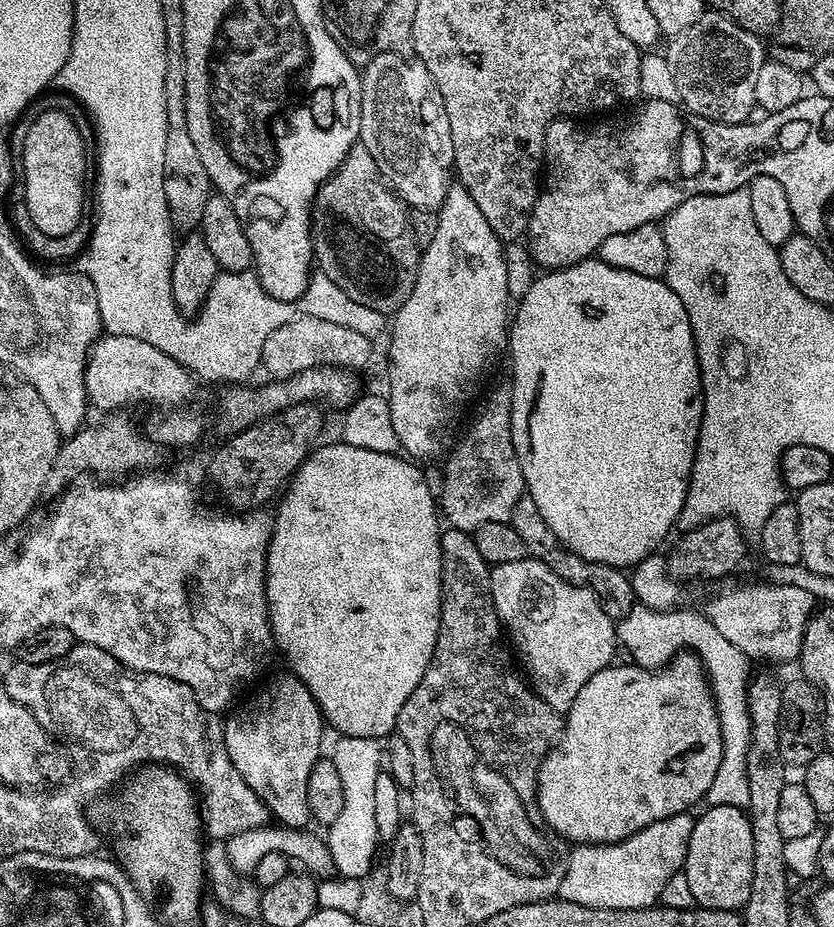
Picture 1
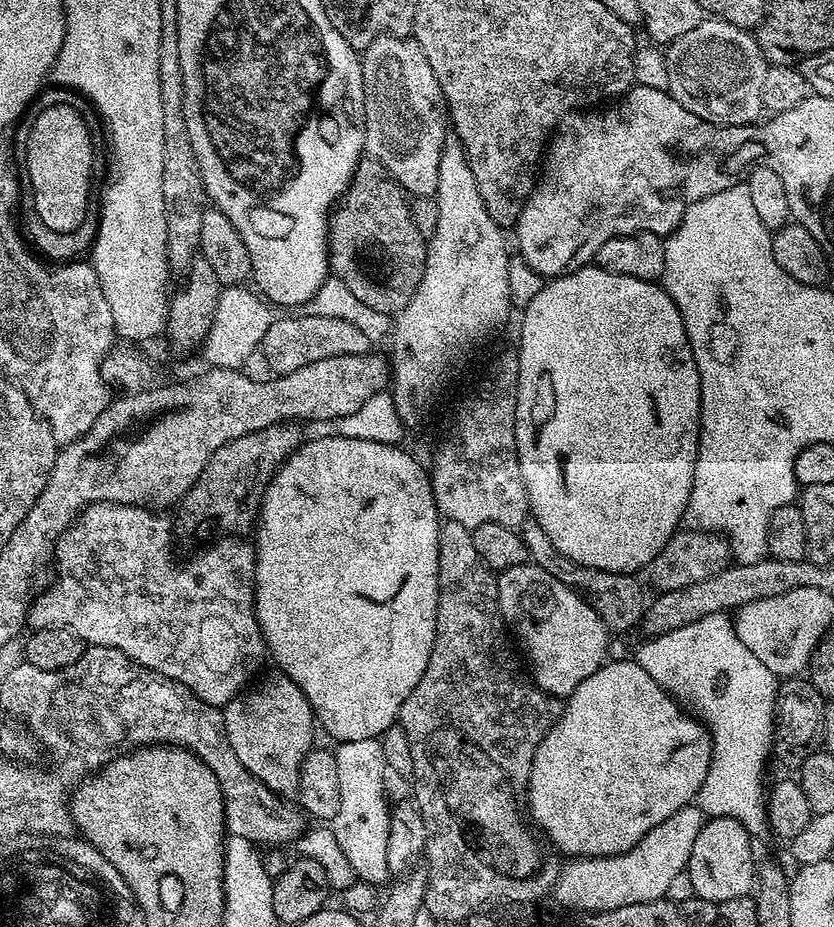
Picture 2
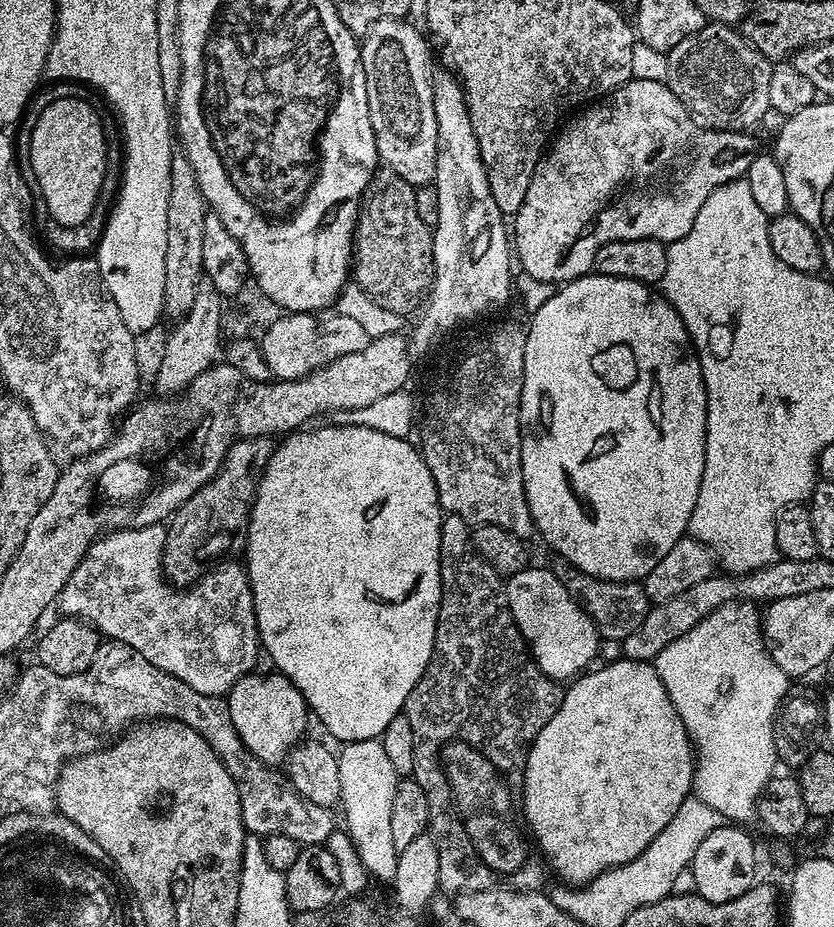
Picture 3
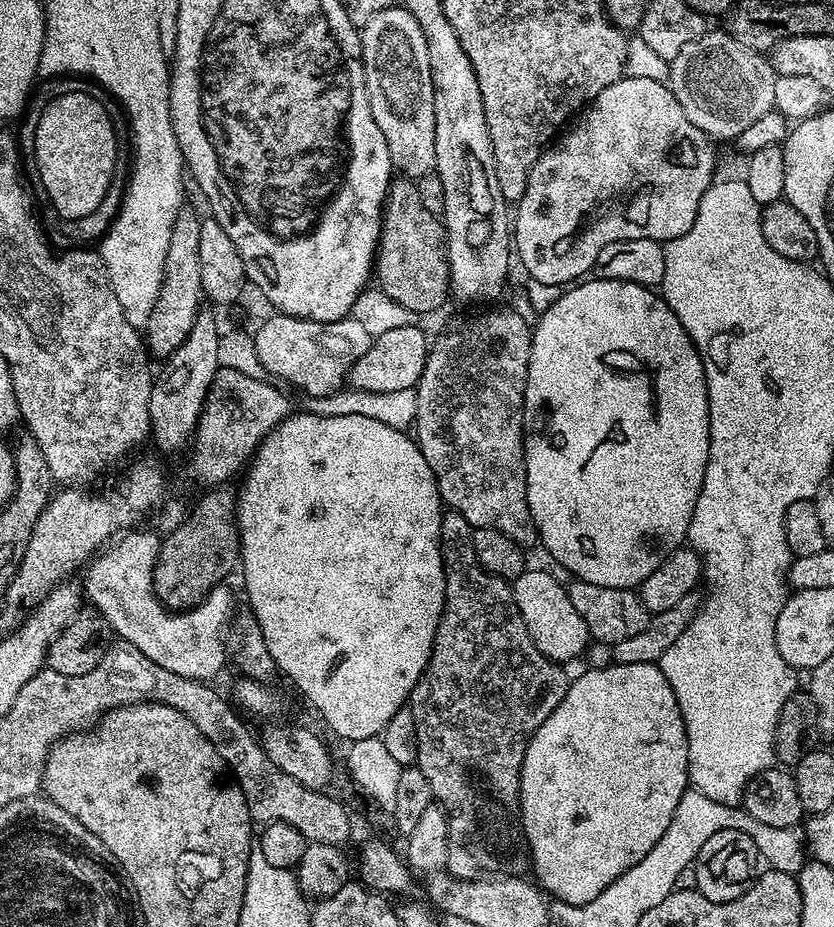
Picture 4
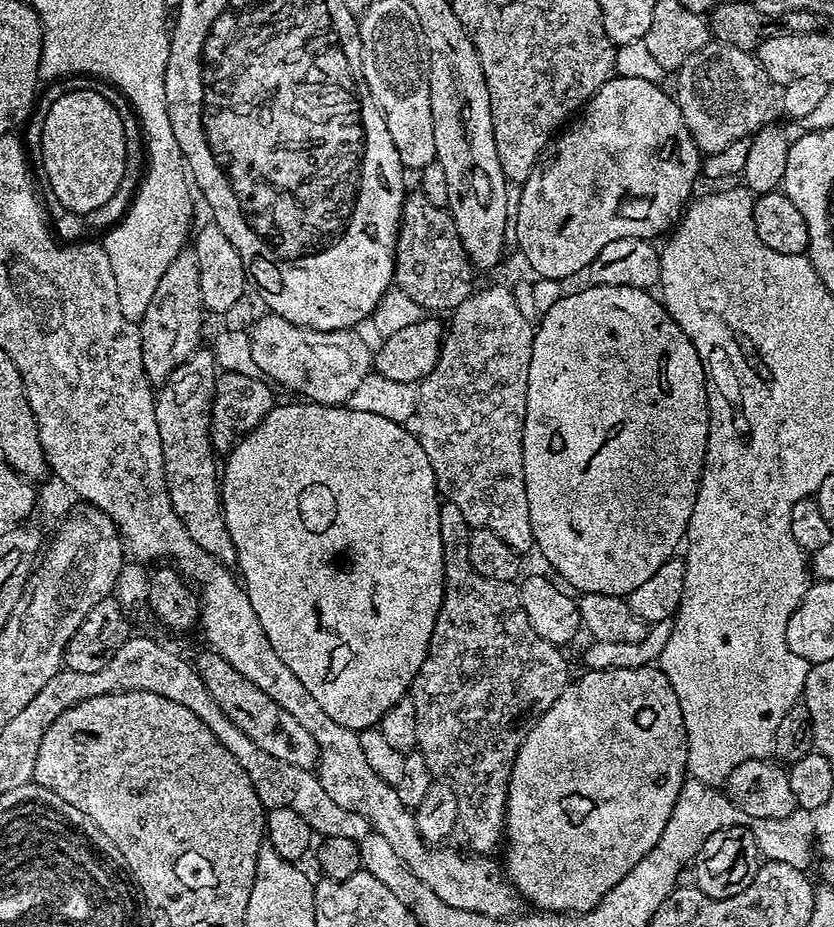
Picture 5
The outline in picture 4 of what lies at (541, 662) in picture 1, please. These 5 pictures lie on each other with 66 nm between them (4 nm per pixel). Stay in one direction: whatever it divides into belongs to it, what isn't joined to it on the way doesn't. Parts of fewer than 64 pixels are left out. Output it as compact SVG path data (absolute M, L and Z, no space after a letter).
M525 570L517 580L511 581L511 585L516 608L522 614L522 622L526 622L530 638L547 660L565 662L583 654L584 647L590 644L586 622L582 622L578 610L574 610L563 583L560 585L548 572Z

